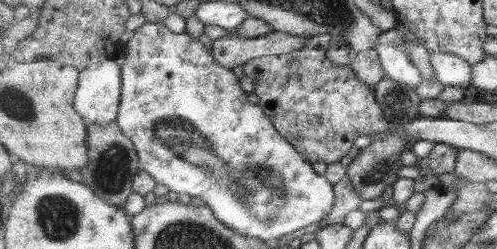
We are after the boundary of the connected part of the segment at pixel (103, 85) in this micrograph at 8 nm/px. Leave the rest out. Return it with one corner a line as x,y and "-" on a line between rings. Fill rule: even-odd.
111,59
93,63
81,72
75,96
76,112
83,116
88,126
106,126
118,118
122,93
122,66

